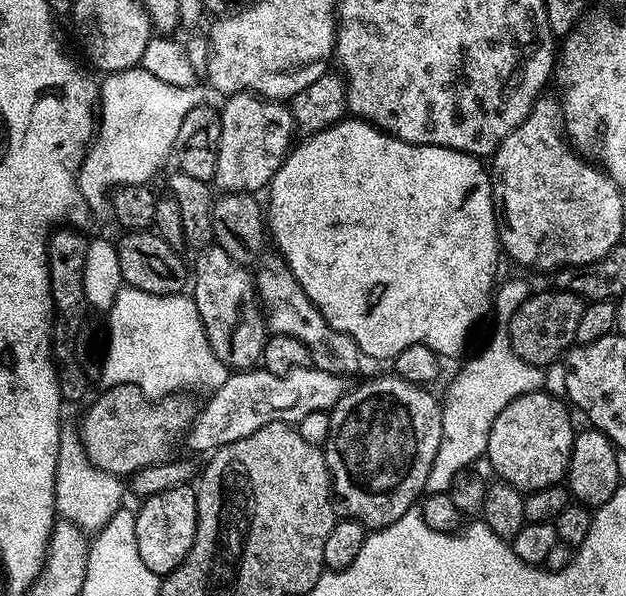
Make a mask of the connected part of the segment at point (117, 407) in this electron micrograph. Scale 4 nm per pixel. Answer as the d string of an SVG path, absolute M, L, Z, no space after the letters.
M108 386L92 404L78 427L83 451L91 463L110 474L134 476L146 466L153 466L164 457L171 437L179 430L179 410L174 401L155 401L141 392L139 386Z

